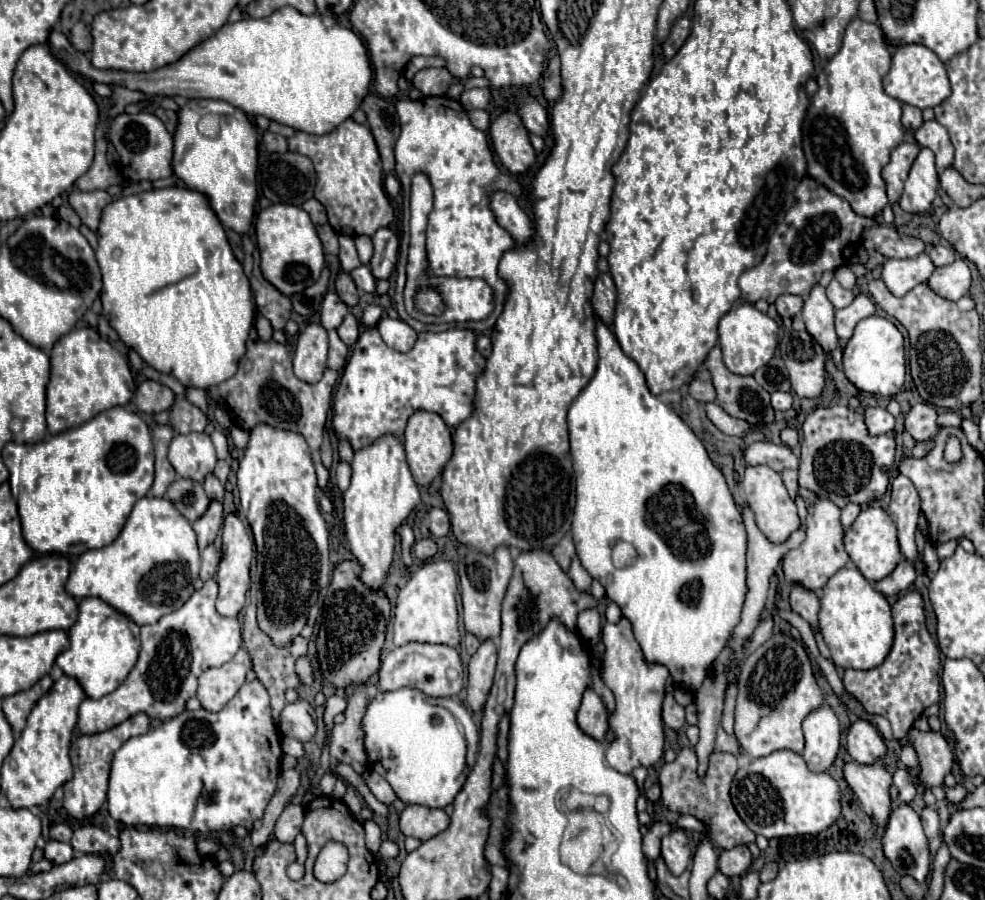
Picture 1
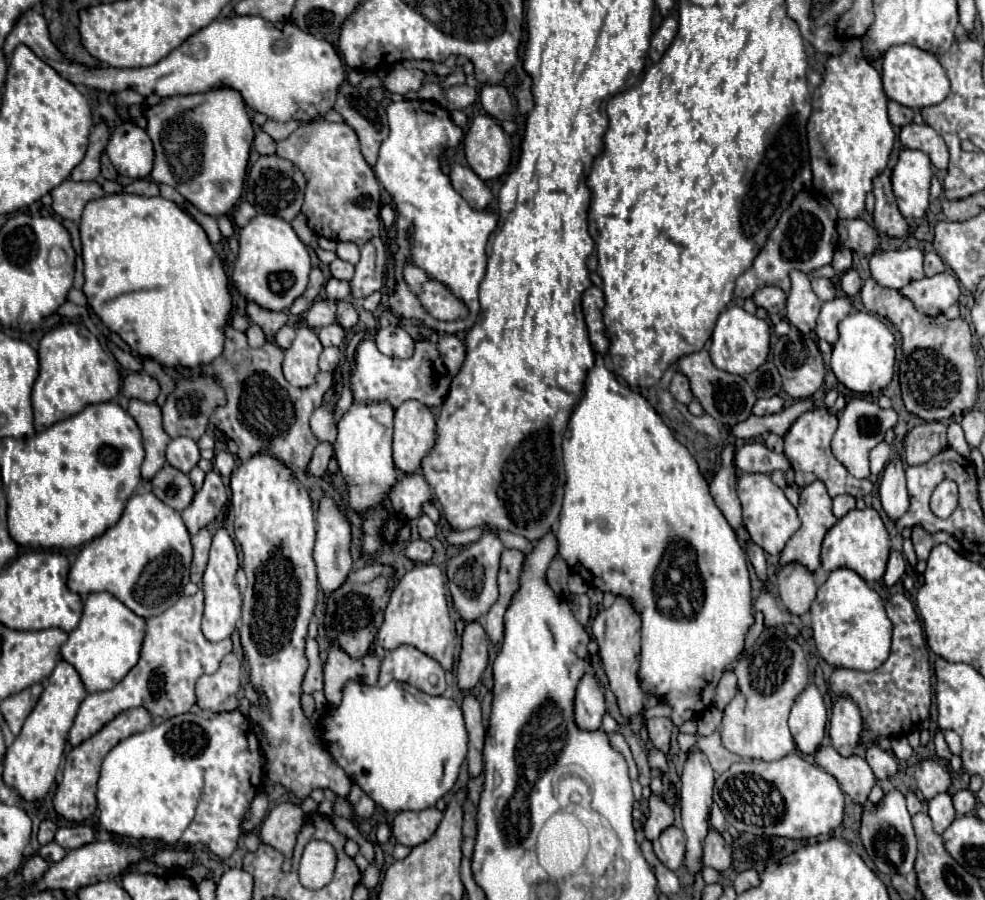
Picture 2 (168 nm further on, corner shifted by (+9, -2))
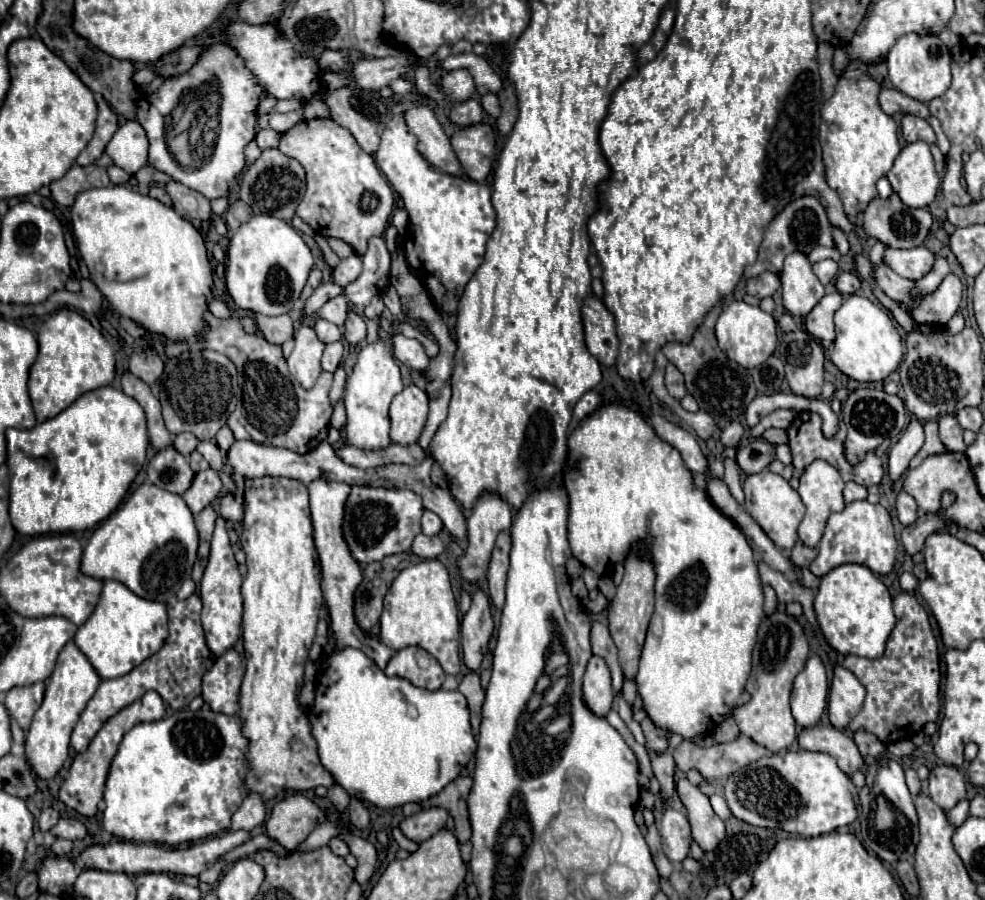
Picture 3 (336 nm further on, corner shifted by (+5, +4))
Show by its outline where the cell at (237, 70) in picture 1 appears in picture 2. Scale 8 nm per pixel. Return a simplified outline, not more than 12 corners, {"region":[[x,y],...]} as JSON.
{"region":[[21,13],[61,77],[107,93],[189,95],[229,85],[275,121],[333,109],[333,45],[261,17],[215,19],[159,63],[89,69]]}

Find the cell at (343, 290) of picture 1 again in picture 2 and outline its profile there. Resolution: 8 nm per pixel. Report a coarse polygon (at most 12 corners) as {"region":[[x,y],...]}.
{"region":[[337,303],[337,323],[349,333],[359,317],[353,305]]}

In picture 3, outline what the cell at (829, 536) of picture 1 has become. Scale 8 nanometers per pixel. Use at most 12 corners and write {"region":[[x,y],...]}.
{"region":[[813,461],[801,475],[799,539],[815,549],[845,507],[839,471]]}

